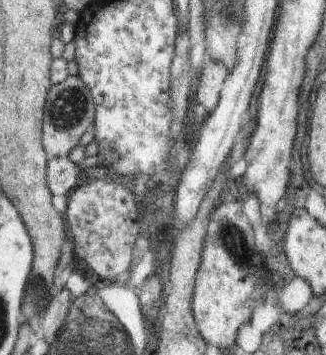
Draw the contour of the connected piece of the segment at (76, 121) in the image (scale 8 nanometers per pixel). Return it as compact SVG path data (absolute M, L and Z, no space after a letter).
M69 75L61 84L49 90L45 112L43 112L43 148L51 156L67 157L79 144L81 136L94 126L95 103L91 91L83 84L78 75Z

